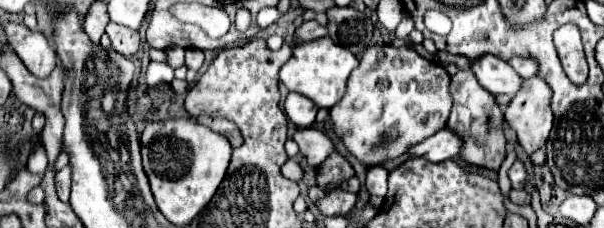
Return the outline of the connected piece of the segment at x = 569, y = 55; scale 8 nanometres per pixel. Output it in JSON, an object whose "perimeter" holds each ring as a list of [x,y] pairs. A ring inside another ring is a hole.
{"perimeter":[[[562,25],[554,32],[553,41],[567,77],[573,79],[573,83],[583,83],[587,75],[587,61],[578,27]]]}

